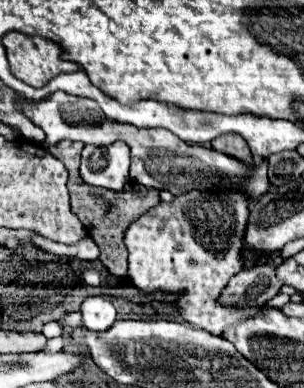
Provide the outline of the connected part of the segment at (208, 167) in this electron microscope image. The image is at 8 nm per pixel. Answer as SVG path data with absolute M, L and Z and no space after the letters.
M22 103L30 119L44 129L46 143L58 143L62 139L92 143L92 145L110 145L114 141L126 141L132 153L132 167L130 177L132 181L152 187L152 189L168 189L172 195L180 195L188 189L204 189L214 187L231 187L246 191L250 197L258 199L270 189L268 175L266 175L266 161L262 161L258 167L248 169L238 159L222 155L210 147L202 145L188 145L176 135L172 135L166 129L138 129L134 125L126 123L100 123L96 125L84 125L78 121L78 115L68 115L64 111L46 111L46 103Z

